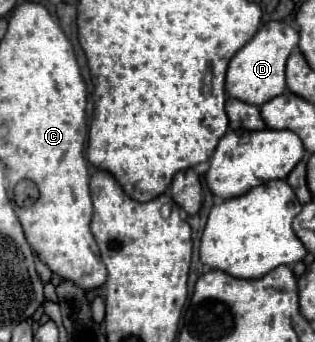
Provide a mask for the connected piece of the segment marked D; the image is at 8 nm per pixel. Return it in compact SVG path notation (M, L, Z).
M282 21L264 23L258 29L258 33L230 59L226 71L228 95L244 103L252 103L256 107L264 105L268 99L274 99L276 95L282 95L286 91L286 81L284 81L286 59L296 45L298 45L298 33L290 25Z

